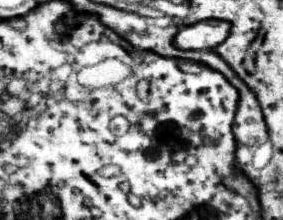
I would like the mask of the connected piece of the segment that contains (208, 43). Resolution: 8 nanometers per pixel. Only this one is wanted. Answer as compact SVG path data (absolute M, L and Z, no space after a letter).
M199 21L195 25L181 27L173 37L173 45L177 49L213 49L223 41L223 37L227 37L229 27L231 25L225 21Z

